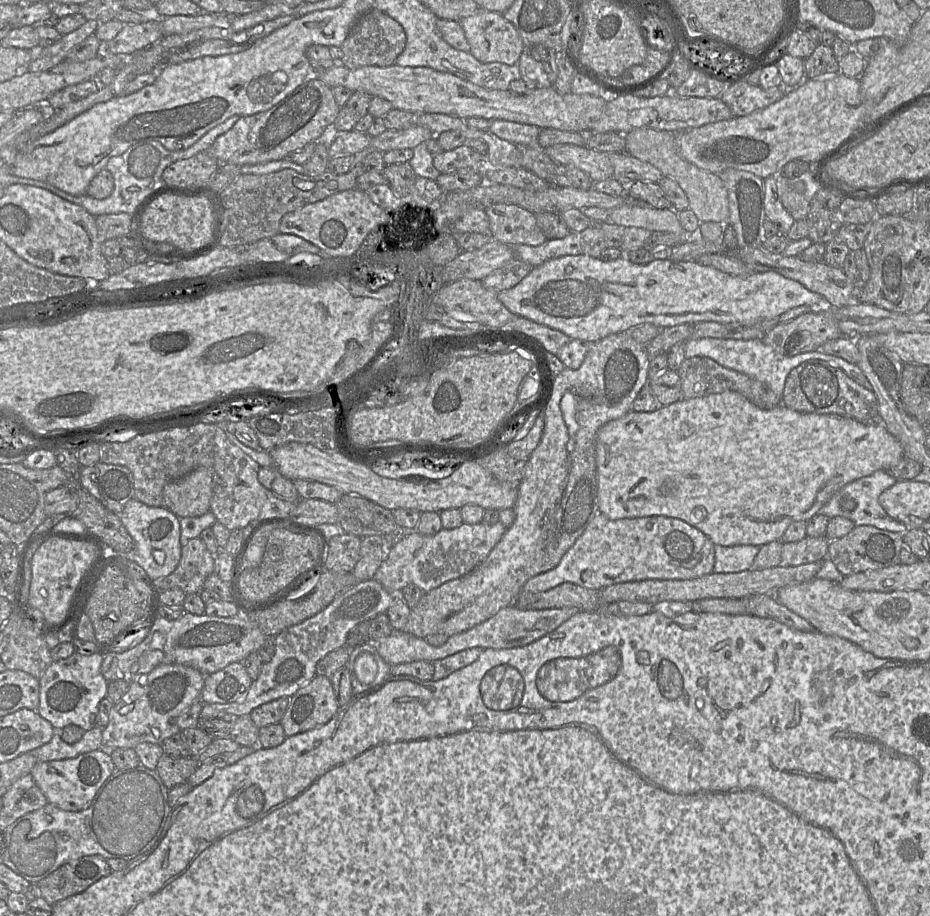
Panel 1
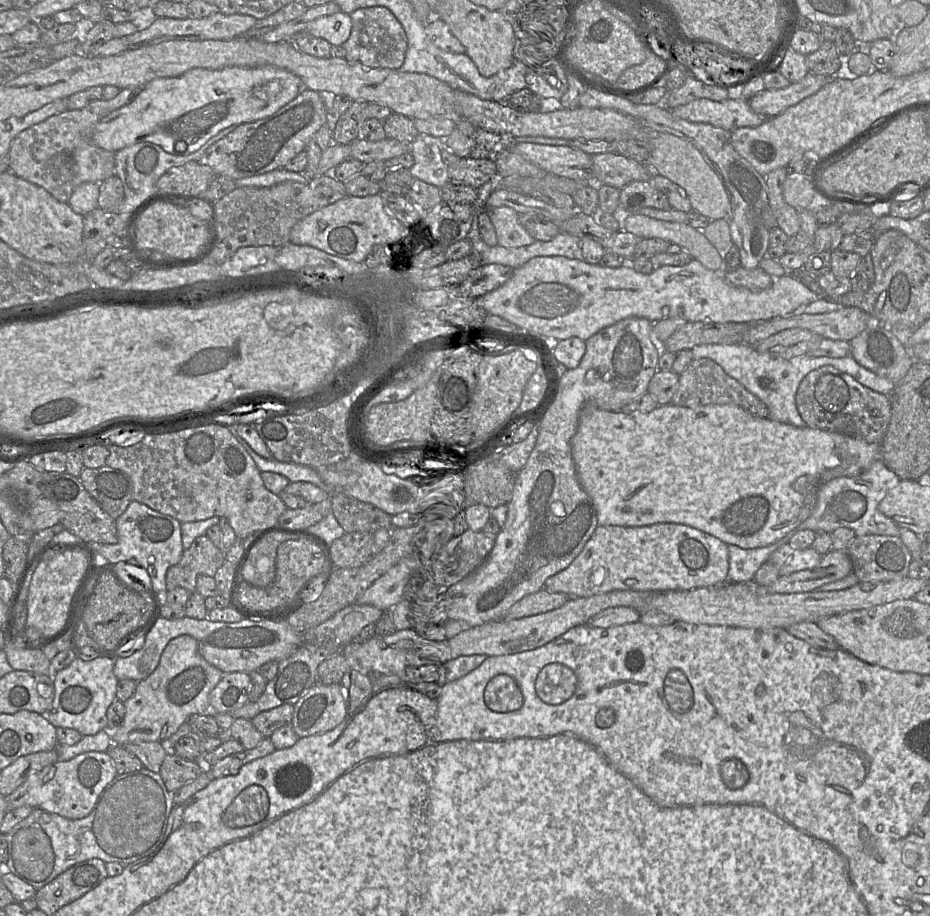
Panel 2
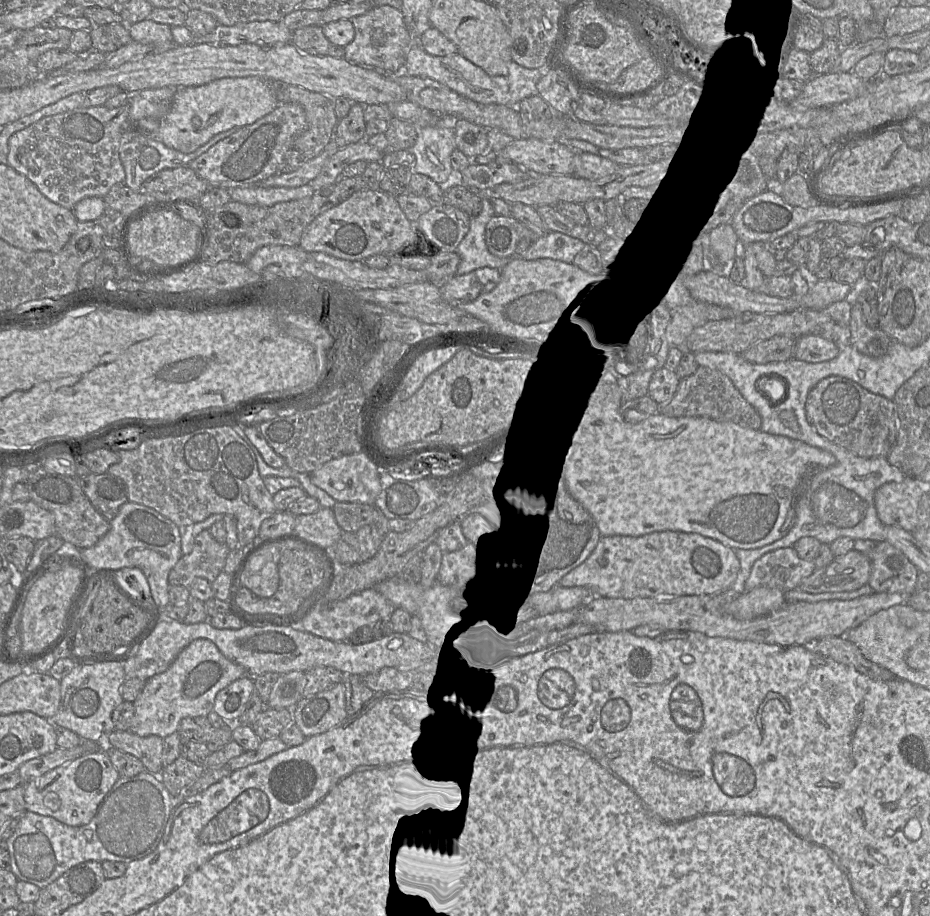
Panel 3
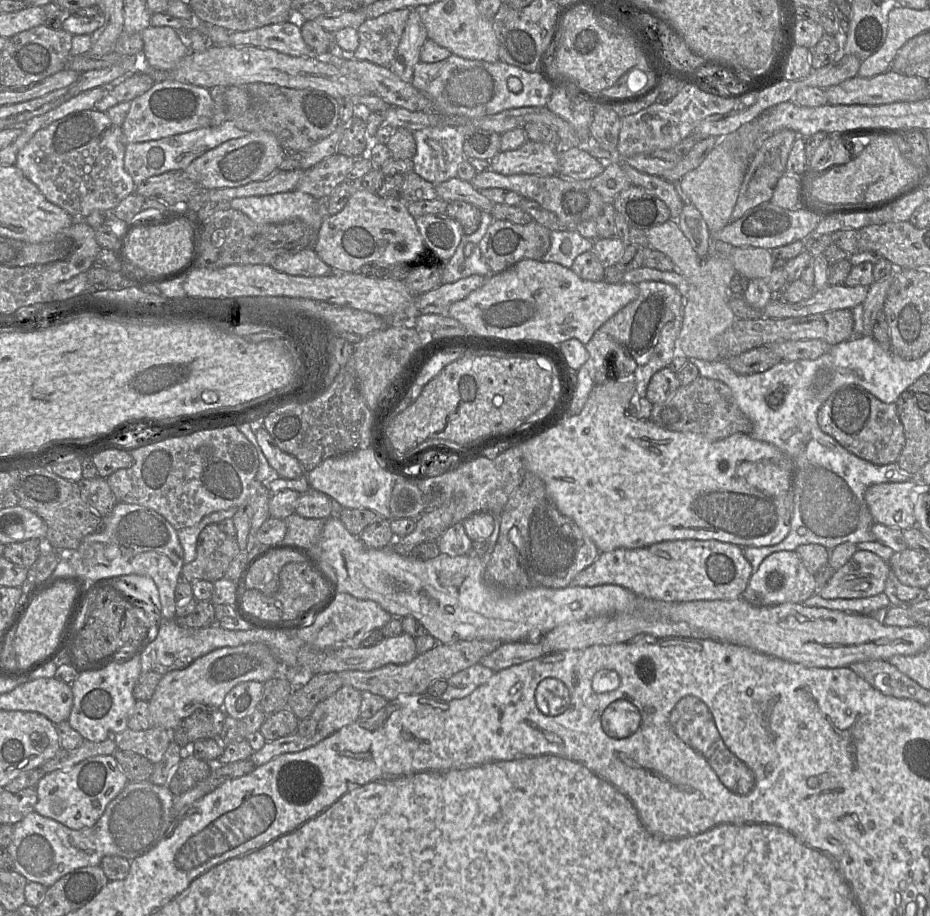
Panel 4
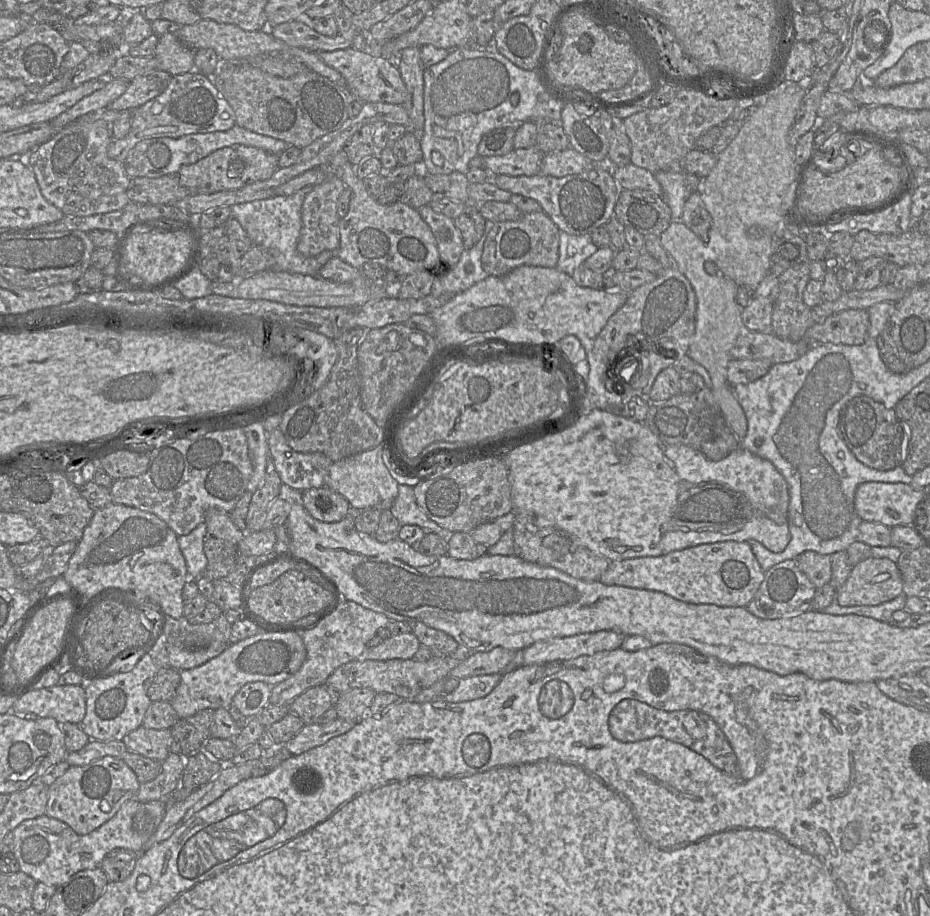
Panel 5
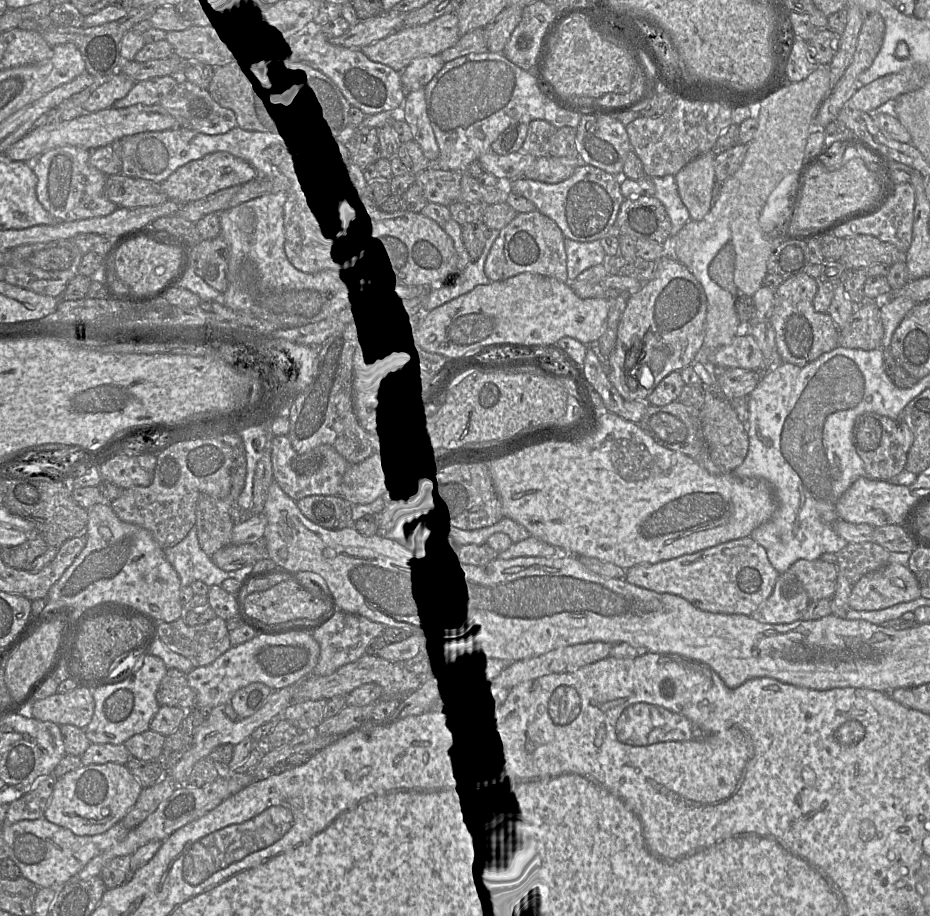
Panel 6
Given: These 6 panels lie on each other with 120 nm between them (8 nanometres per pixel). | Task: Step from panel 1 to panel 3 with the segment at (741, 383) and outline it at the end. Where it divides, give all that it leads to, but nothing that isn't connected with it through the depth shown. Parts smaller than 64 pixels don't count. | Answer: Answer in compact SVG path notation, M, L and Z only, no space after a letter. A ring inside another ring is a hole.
M698 366L695 373L680 380L678 388L673 398L664 405L659 405L658 412L671 418L706 418L718 422L732 422L745 428L760 430L762 420L755 408L749 404L730 379L718 370Z

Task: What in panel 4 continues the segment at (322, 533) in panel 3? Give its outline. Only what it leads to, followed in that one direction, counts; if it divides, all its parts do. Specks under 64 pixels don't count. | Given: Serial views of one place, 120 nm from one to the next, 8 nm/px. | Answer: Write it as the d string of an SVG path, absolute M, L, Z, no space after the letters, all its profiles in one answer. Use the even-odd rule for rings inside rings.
M291 514L285 519L287 533L282 542L277 545L314 547L322 533L326 519L303 518L297 514Z

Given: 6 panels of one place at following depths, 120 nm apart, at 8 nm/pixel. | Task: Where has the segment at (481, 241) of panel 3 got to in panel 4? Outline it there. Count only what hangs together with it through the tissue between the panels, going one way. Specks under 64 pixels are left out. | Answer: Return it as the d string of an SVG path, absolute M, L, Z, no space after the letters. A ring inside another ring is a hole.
M481 211L479 228L471 235L463 235L454 255L445 261L442 268L441 284L456 282L471 275L490 276L491 270L485 262L480 241L494 221L490 212Z

